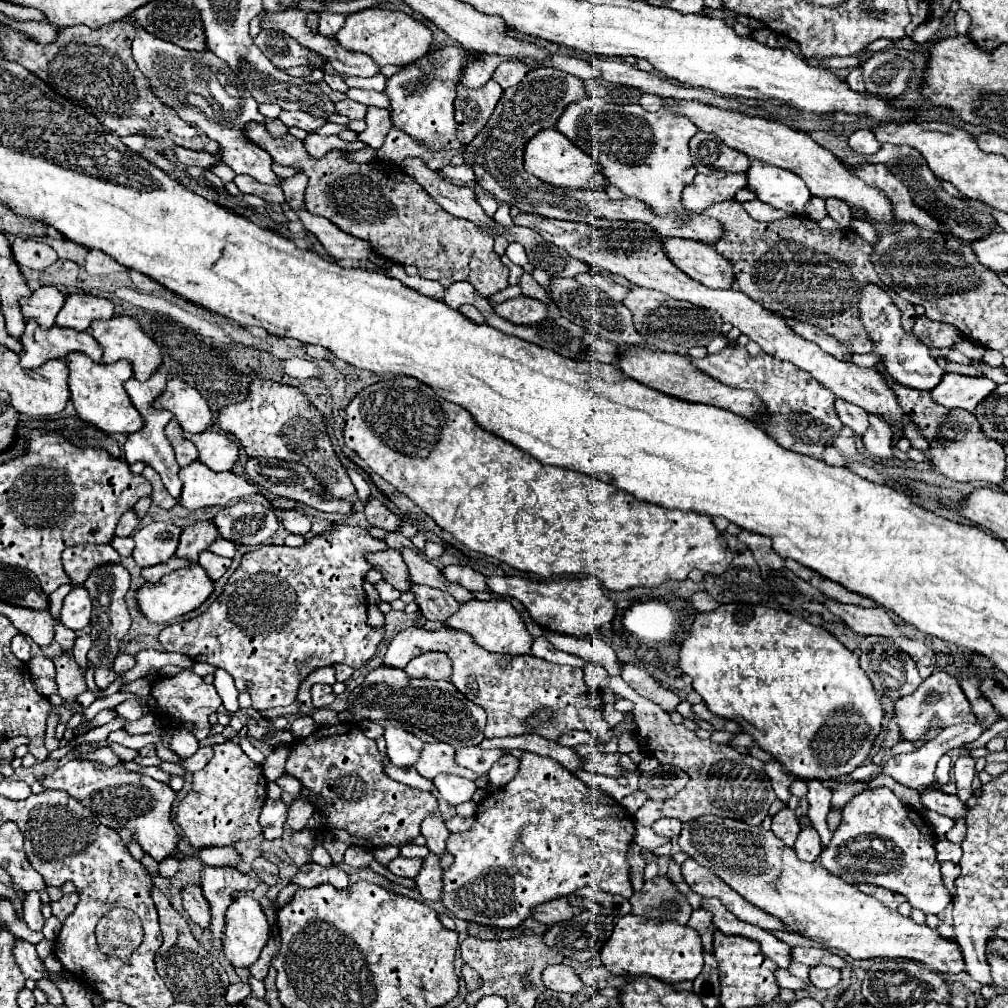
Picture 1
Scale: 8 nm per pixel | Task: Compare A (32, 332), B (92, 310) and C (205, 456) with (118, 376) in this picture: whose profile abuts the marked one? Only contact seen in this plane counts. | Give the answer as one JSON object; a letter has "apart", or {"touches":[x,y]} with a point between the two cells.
{"A":{"touches":[85,354]},"B":"apart","C":"apart"}

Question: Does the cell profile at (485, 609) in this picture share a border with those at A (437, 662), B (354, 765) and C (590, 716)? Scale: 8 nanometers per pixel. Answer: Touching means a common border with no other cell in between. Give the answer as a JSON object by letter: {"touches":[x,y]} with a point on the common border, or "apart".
{"A":"apart","B":"apart","C":{"touches":[482,646]}}

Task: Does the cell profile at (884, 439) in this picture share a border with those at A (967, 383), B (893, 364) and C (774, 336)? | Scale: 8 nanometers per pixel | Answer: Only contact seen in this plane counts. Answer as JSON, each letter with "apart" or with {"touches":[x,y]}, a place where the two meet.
{"A":"apart","B":"apart","C":{"touches":[883,421]}}

